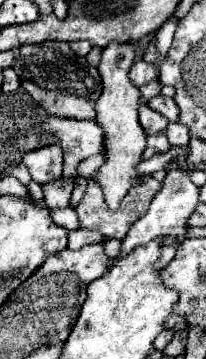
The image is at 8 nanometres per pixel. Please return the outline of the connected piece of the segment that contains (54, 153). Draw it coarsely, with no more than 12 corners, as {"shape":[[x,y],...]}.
{"shape":[[53,144],[27,152],[23,164],[39,184],[63,176],[63,150]]}

